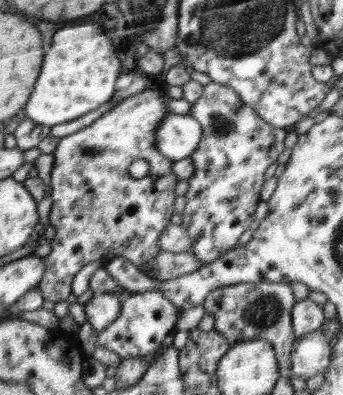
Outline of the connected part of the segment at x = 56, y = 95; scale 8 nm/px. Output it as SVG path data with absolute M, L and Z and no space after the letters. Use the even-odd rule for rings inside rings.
M78 24L54 34L48 60L44 60L44 72L40 72L40 84L36 84L36 92L32 92L32 104L24 108L28 119L53 127L84 116L112 98L122 64L116 58L110 38L102 32L100 24Z

